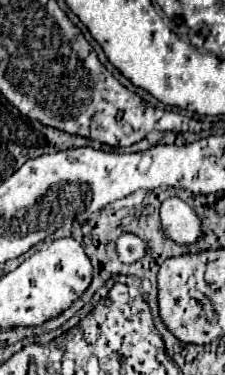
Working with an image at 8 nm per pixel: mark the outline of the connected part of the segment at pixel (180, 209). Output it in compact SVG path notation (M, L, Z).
M179 197L161 203L161 227L163 233L179 245L193 245L203 237L199 215Z

